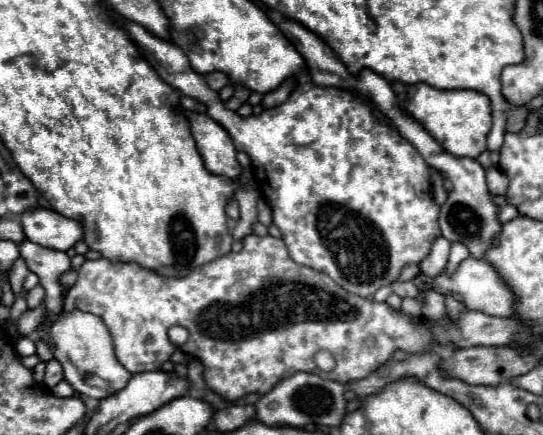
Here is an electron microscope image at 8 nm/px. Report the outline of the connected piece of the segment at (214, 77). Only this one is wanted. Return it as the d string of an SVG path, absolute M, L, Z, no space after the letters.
M219 71L205 75L205 81L207 81L207 85L209 85L213 91L219 91L221 87L229 85L229 79L227 79L227 75L225 75L225 73L219 73Z

